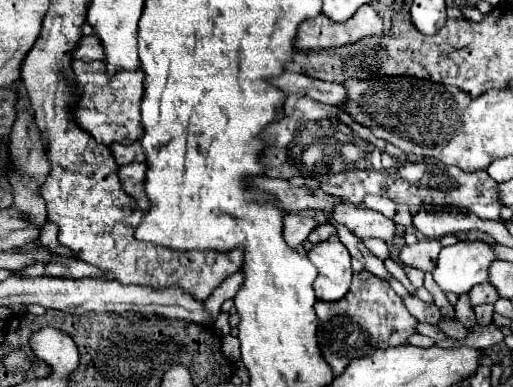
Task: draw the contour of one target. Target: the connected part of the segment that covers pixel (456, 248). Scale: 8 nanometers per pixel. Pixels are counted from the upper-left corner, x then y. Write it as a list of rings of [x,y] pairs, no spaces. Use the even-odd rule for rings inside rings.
[[[477,240],[477,242],[457,242],[457,244],[441,250],[441,254],[437,258],[437,266],[433,270],[433,280],[445,294],[453,292],[453,294],[461,296],[461,294],[467,294],[475,284],[481,284],[481,282],[487,280],[487,270],[489,270],[489,264],[493,260],[495,260],[495,254],[489,248],[489,244],[485,244],[481,240]]]

